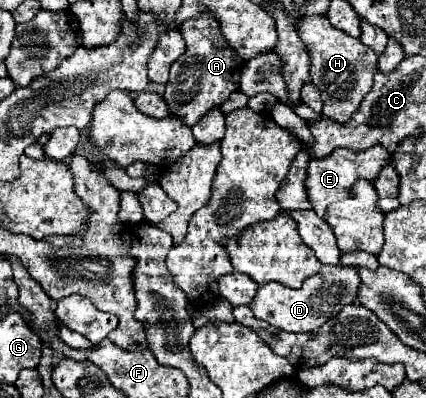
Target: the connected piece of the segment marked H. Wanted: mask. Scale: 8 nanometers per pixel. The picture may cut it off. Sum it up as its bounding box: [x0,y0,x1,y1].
[293,16,377,122]

